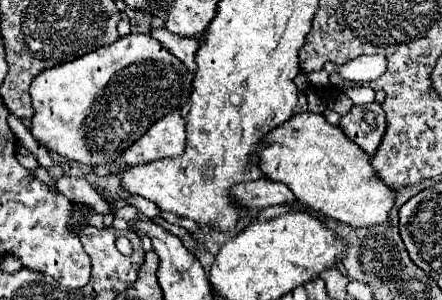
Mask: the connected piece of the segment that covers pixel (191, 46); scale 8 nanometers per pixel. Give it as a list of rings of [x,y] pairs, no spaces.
[[[156,28],[152,30],[152,36],[162,42],[178,60],[182,60],[190,72],[196,70],[196,50],[200,48],[200,42],[192,38],[180,38],[172,34],[168,28]]]

